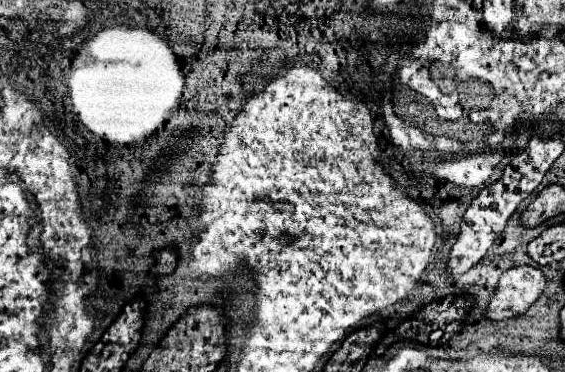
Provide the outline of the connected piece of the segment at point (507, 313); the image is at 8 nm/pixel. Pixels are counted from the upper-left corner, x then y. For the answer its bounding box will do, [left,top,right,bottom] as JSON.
[484,267,546,321]

